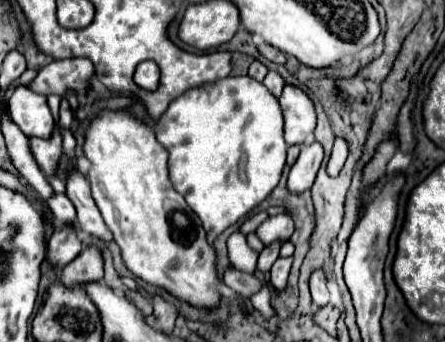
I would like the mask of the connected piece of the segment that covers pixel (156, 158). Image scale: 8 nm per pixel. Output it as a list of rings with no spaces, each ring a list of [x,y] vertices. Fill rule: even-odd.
[[[101,111],[85,133],[83,151],[91,161],[87,177],[93,199],[115,243],[121,247],[127,269],[193,307],[219,307],[221,293],[217,289],[215,247],[207,241],[199,217],[189,211],[185,199],[169,185],[167,153],[157,137],[153,137],[153,129],[127,111]],[[175,213],[185,213],[189,217],[189,227],[175,227]]]

